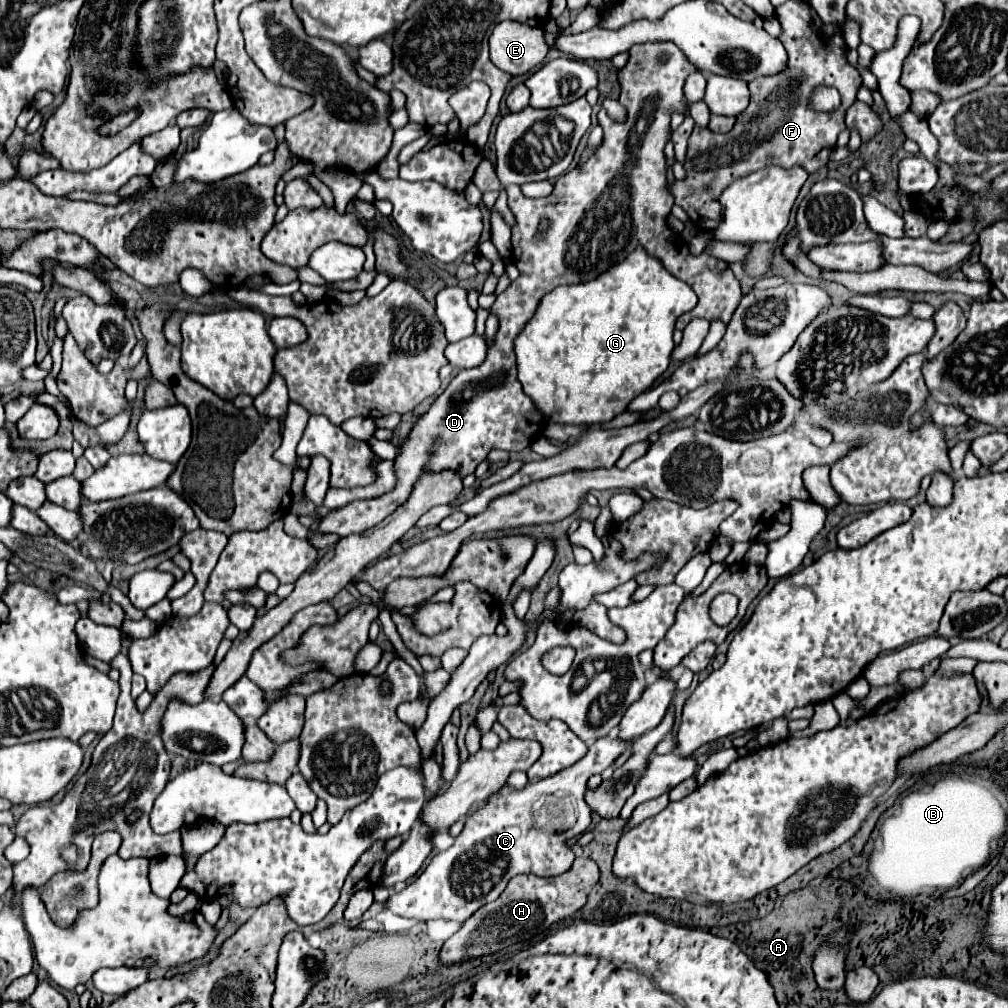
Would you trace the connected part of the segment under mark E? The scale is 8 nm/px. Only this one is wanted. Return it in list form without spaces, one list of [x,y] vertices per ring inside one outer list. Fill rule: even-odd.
[[[502,21],[490,35],[492,63],[510,73],[522,75],[544,61],[548,45],[540,27],[530,27],[518,21]]]

